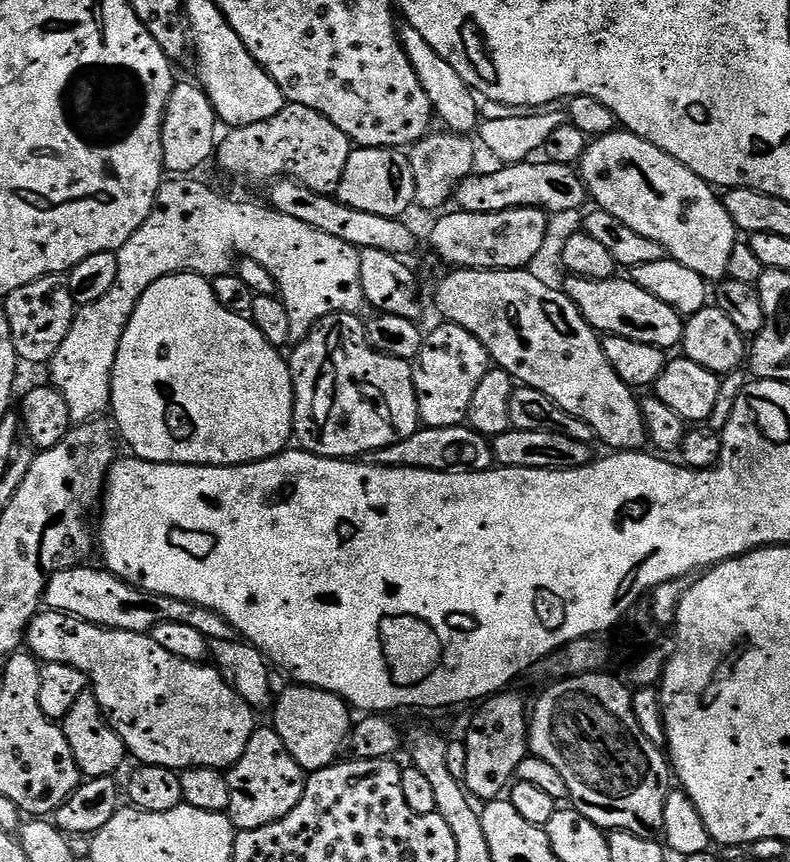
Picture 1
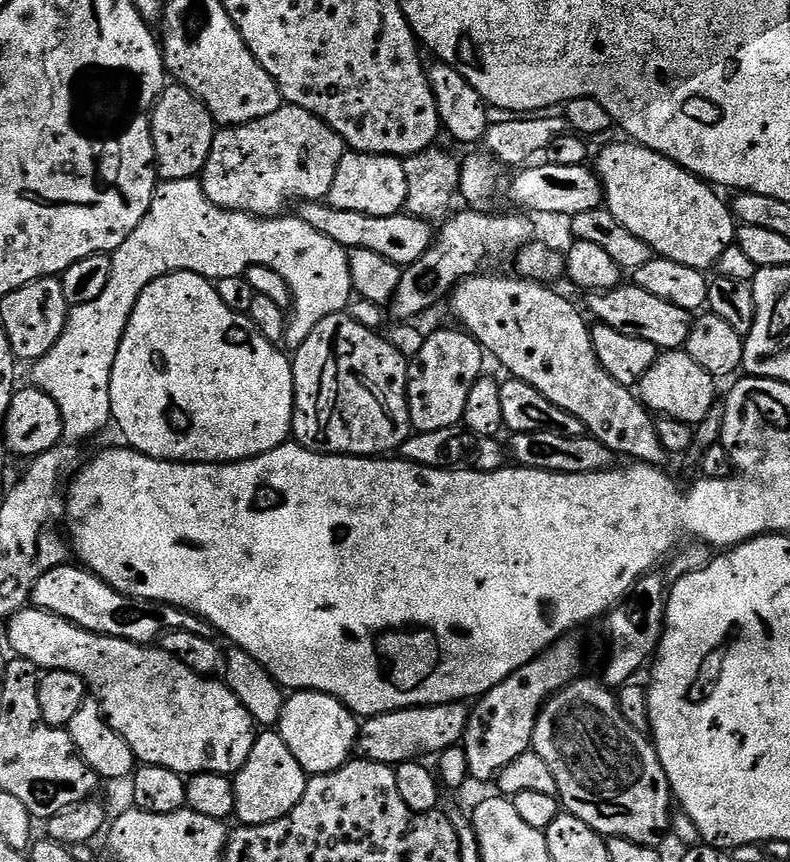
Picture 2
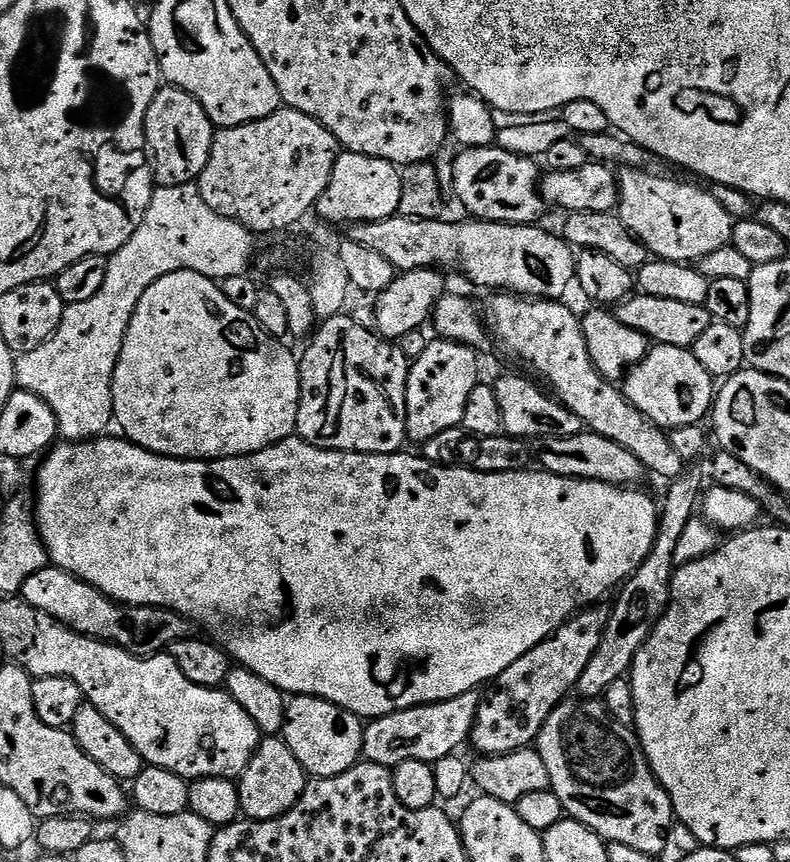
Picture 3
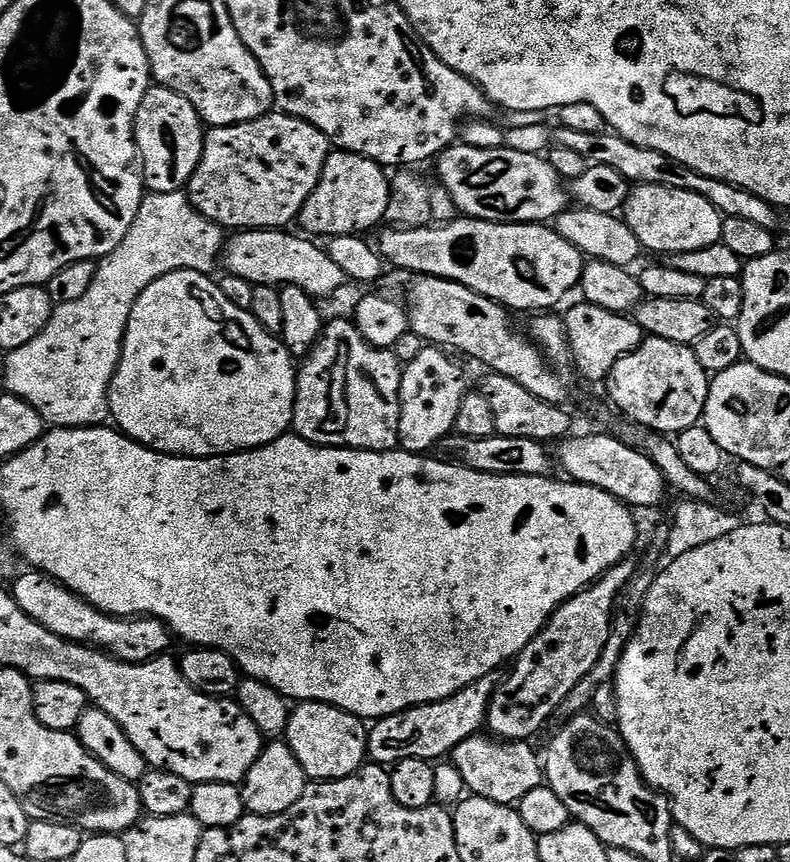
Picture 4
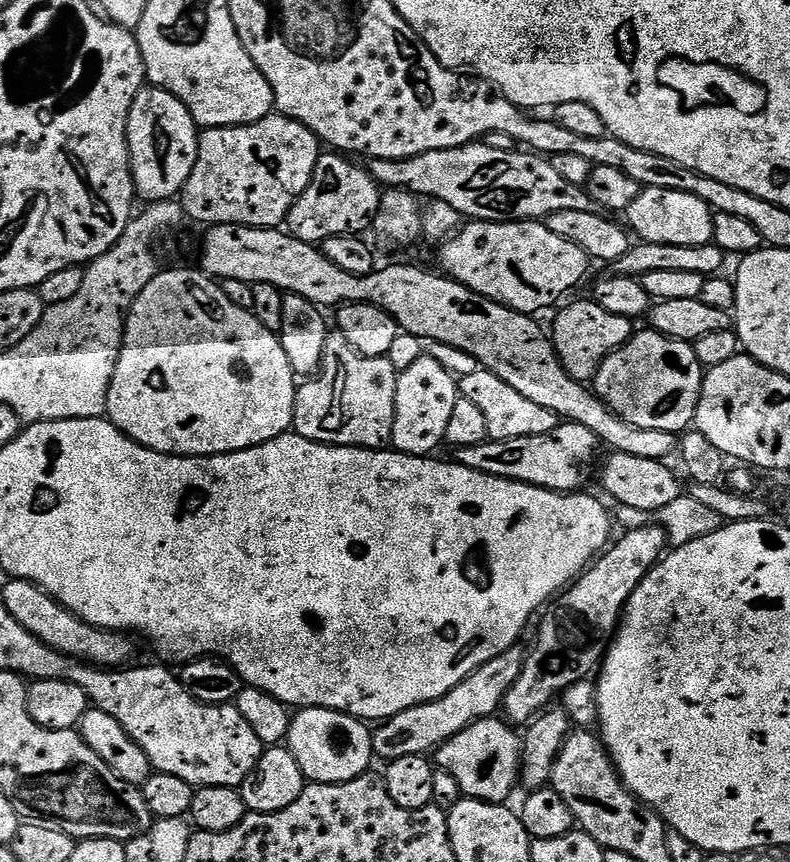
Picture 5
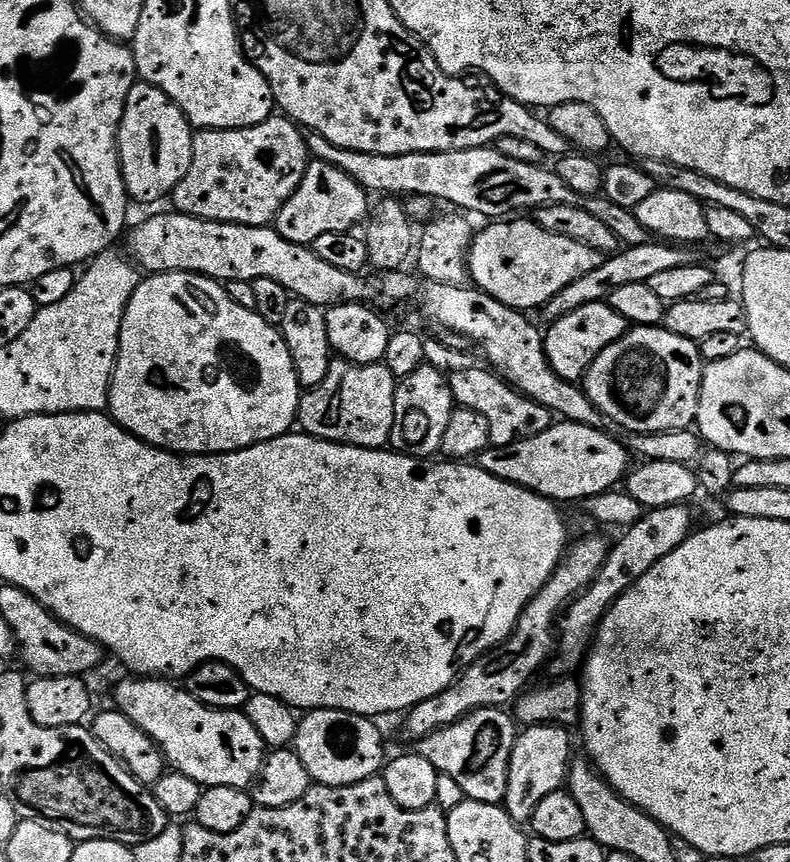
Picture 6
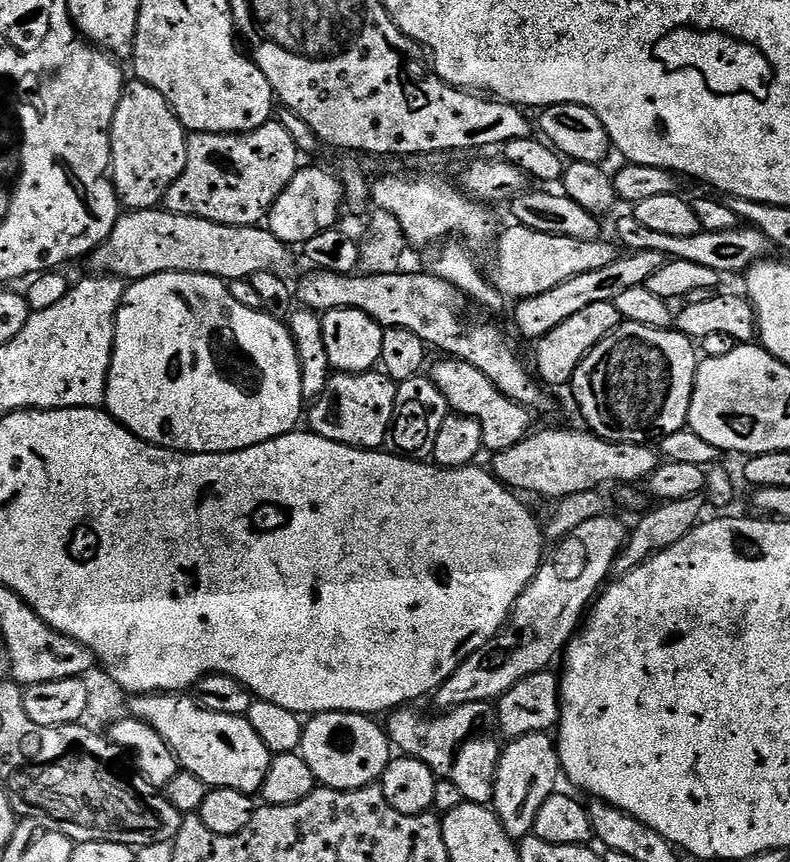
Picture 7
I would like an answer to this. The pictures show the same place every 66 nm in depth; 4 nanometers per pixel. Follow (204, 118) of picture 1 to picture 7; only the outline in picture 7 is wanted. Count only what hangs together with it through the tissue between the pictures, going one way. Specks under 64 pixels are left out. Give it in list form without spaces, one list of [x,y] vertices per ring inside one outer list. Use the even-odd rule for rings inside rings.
[[[133,79],[114,110],[110,179],[125,209],[155,208],[186,166],[188,136],[172,108],[148,84]]]

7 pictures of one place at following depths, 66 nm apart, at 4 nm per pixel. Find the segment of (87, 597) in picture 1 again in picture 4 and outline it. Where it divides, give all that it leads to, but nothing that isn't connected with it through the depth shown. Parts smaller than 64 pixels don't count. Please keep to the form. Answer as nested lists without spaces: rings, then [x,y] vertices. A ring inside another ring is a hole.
[[[21,571],[11,581],[10,591],[18,606],[22,606],[24,613],[34,618],[34,622],[46,626],[50,634],[56,634],[58,638],[75,644],[87,644],[89,648],[101,649],[127,664],[144,664],[147,660],[163,657],[167,653],[164,651],[174,643],[172,631],[164,621],[153,616],[106,614],[44,572]]]

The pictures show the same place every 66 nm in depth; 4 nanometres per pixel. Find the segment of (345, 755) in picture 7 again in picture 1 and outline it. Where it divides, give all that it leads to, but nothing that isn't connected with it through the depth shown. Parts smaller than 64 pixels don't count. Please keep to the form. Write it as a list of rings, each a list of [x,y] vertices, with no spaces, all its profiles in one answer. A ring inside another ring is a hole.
[[[291,686],[284,693],[277,695],[274,700],[274,713],[276,712],[276,721],[274,727],[276,732],[282,738],[282,742],[286,742],[286,750],[290,750],[290,754],[294,758],[294,762],[298,762],[298,766],[303,768],[305,773],[311,774],[329,768],[332,764],[337,763],[340,747],[345,747],[346,741],[349,739],[350,733],[354,727],[353,717],[348,717],[350,713],[349,705],[345,704],[340,697],[334,695],[333,692],[324,692],[321,688],[309,688],[307,686]]]

